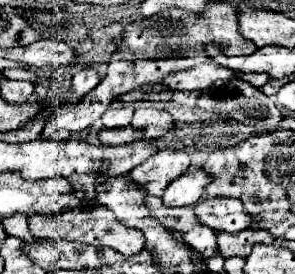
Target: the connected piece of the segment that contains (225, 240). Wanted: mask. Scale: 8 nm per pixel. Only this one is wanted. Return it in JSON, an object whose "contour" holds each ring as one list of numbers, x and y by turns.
{"contour":[[243,230,243,232,235,232,235,234,229,234,229,232,221,232,217,236,217,246,219,246,219,252,225,256,225,258,231,258,231,256,241,256,241,258,247,258,251,254,251,248,257,244,257,242,265,242,265,244,273,244,273,236,271,232,267,230]]}

